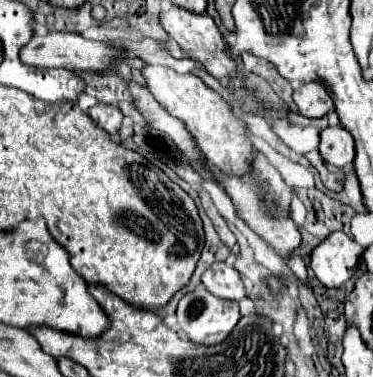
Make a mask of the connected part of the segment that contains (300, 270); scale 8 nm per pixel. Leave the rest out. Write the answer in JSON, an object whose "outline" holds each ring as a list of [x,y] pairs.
{"outline":[[[294,253],[292,255],[292,259],[288,259],[286,261],[288,263],[288,267],[292,269],[292,273],[302,281],[302,283],[308,283],[308,275],[306,275],[306,265],[304,265],[304,261],[302,261],[302,257],[298,255],[298,253]]]}

